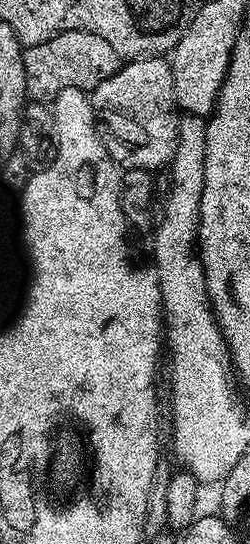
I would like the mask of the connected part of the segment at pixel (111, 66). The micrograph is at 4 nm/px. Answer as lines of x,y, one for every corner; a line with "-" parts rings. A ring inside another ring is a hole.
66,31
49,41
41,41
41,45
33,45
23,52
25,65
25,85
27,94
35,101
51,101
61,89
81,89
94,91
101,81
113,77
121,66
117,49
105,41
105,37
97,37
97,33
88,31

